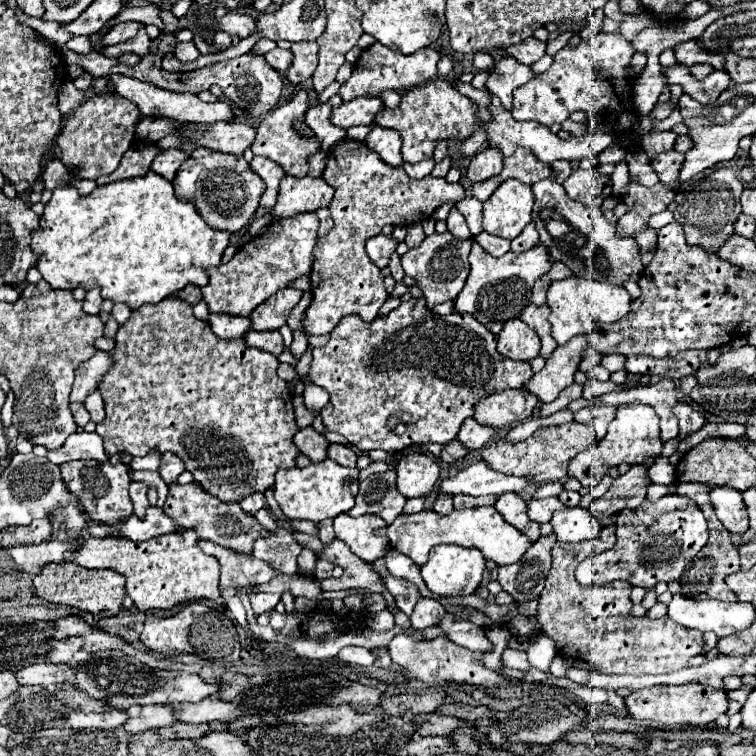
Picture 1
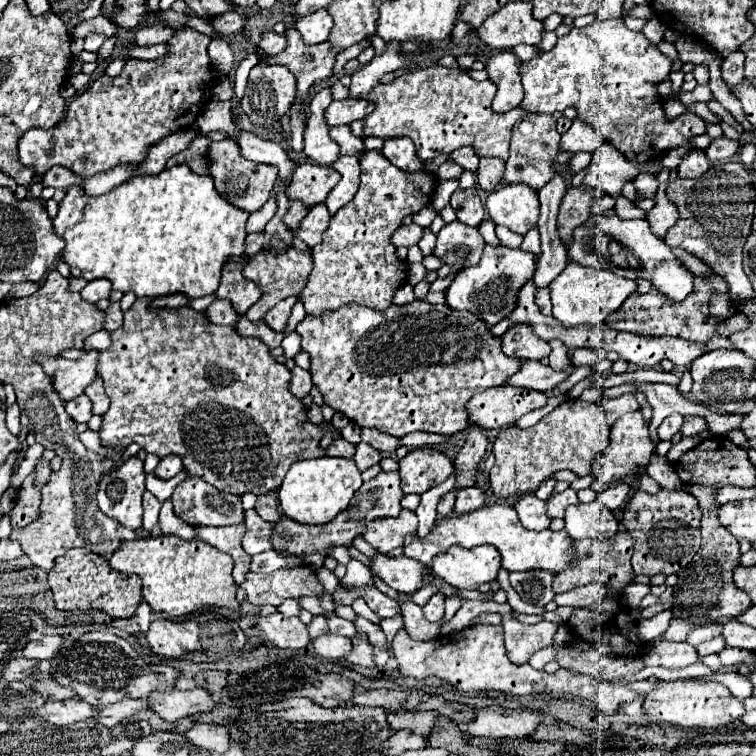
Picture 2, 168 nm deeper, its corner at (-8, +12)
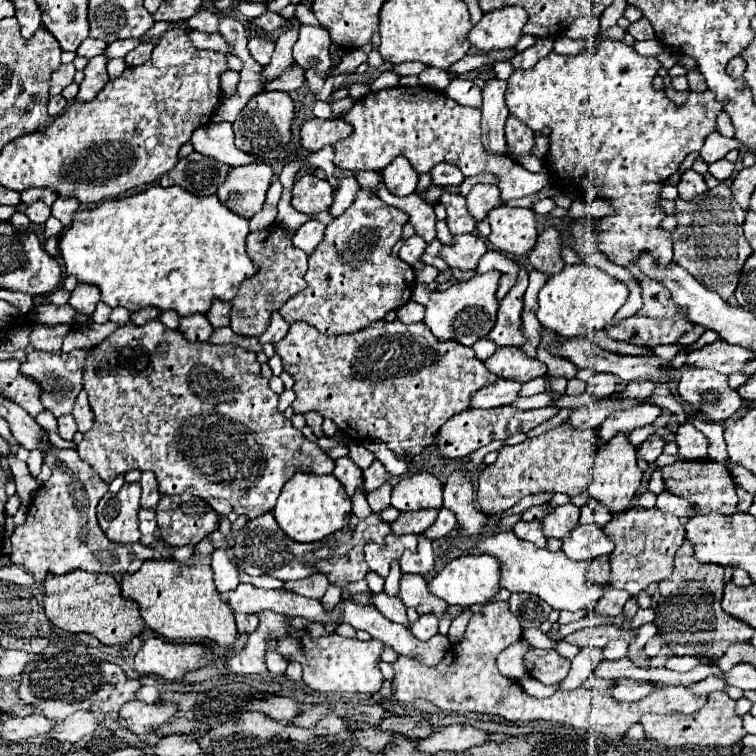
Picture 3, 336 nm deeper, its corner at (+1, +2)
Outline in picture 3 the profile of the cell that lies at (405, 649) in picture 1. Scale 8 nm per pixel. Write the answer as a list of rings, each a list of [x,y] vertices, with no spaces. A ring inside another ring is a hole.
[[[489,602],[489,604],[485,604],[481,612],[477,612],[477,614],[471,616],[469,626],[467,626],[461,642],[453,644],[449,648],[449,652],[445,654],[445,658],[437,666],[425,666],[419,660],[409,658],[409,656],[397,656],[397,660],[391,662],[391,668],[395,670],[395,676],[391,680],[391,684],[393,684],[393,698],[395,700],[401,700],[401,702],[411,702],[415,698],[421,698],[421,700],[433,702],[441,710],[495,714],[495,716],[501,716],[501,718],[511,720],[511,722],[529,722],[529,720],[565,722],[567,726],[573,726],[573,728],[579,728],[579,730],[589,730],[589,732],[595,732],[595,734],[603,734],[611,742],[619,742],[625,736],[627,728],[631,724],[639,722],[639,718],[643,714],[647,714],[647,712],[653,712],[653,714],[667,714],[667,712],[691,714],[691,712],[699,710],[703,706],[703,702],[705,702],[705,696],[695,696],[685,686],[667,686],[667,688],[661,688],[661,690],[649,694],[643,700],[637,700],[637,702],[619,702],[619,700],[615,700],[611,696],[603,696],[597,690],[589,690],[589,688],[583,688],[583,686],[577,688],[577,690],[571,690],[571,692],[567,692],[567,690],[565,692],[555,692],[549,698],[529,696],[521,688],[519,682],[509,680],[509,678],[503,678],[503,674],[499,674],[497,664],[495,664],[495,658],[499,656],[499,652],[505,650],[507,646],[511,646],[513,642],[517,642],[521,638],[521,630],[523,628],[521,628],[519,620],[511,614],[507,602]]]

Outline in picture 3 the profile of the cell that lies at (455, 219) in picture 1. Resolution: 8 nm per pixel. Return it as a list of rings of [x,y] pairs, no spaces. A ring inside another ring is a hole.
[[[445,192],[441,196],[441,202],[447,208],[447,226],[451,230],[451,234],[471,234],[477,226],[475,218],[469,214],[467,206],[465,206],[465,196],[461,194],[449,194]]]

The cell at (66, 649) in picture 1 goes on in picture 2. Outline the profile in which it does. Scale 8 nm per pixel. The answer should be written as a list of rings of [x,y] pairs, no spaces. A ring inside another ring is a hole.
[[[44,634],[28,636],[28,642],[22,648],[22,656],[32,660],[48,660],[58,652],[62,640],[64,640],[62,636],[44,636]]]

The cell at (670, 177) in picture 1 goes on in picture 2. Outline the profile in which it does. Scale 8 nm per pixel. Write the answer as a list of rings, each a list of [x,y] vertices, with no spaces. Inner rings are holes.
[[[692,150],[682,160],[682,164],[678,166],[678,176],[680,178],[700,178],[708,168],[710,168],[710,162],[704,156],[704,152],[702,150]]]

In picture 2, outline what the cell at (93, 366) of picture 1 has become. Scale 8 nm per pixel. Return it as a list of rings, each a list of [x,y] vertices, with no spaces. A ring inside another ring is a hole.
[[[68,350],[60,356],[34,356],[56,386],[60,400],[68,402],[84,394],[86,386],[96,378],[98,352]]]

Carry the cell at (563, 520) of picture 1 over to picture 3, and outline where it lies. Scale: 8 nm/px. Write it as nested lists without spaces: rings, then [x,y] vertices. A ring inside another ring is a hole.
[[[595,522],[591,524],[575,524],[573,530],[569,530],[569,536],[563,538],[563,552],[571,560],[587,560],[591,562],[597,556],[611,554],[613,542],[605,536],[603,528]]]

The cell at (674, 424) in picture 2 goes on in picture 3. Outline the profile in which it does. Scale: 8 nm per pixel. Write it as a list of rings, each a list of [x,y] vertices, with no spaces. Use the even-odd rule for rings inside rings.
[[[653,434],[653,436],[649,436],[649,438],[641,444],[641,448],[639,448],[639,456],[643,456],[649,464],[653,464],[653,462],[661,456],[663,446],[665,446],[665,440],[663,440],[661,436]]]

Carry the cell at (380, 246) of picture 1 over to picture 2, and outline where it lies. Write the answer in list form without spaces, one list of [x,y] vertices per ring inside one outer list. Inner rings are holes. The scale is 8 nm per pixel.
[[[410,224],[410,226],[400,226],[394,234],[392,234],[392,242],[394,246],[416,246],[420,240],[422,240],[422,234],[424,234],[424,228],[416,226],[416,224]]]

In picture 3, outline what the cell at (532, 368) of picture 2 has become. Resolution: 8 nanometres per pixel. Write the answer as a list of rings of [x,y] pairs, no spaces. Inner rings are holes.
[[[497,378],[495,384],[485,386],[475,394],[471,400],[471,408],[497,408],[497,406],[507,406],[513,404],[519,398],[521,392],[521,382],[519,380],[505,380]]]

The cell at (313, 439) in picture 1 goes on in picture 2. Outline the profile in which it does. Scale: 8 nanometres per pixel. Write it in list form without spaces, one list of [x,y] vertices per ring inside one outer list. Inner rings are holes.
[[[340,438],[334,444],[330,444],[326,452],[328,452],[328,456],[338,456],[338,458],[350,458],[352,460],[354,452],[356,452],[356,446],[350,444],[350,442],[346,442],[344,438]]]

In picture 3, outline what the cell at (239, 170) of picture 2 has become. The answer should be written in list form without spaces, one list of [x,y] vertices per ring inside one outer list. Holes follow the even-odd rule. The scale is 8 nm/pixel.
[[[263,162],[231,168],[225,182],[217,188],[217,198],[231,212],[249,220],[261,210],[265,192],[271,186],[271,178],[273,170],[269,164]]]

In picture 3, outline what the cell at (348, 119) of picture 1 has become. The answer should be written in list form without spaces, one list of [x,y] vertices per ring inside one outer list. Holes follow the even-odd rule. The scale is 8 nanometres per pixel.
[[[313,118],[301,126],[301,146],[309,150],[321,150],[327,144],[335,144],[351,134],[351,126],[343,118]]]

